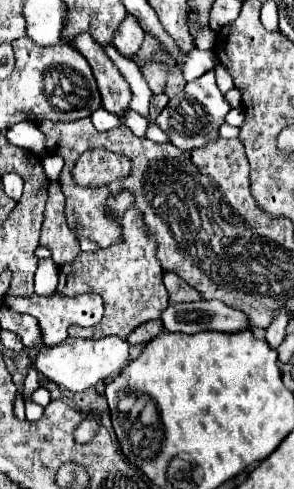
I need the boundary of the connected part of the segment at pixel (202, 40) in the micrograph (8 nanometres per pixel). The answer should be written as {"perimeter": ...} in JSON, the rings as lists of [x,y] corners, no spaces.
{"perimeter":[[[201,28],[201,32],[197,32],[197,48],[213,50],[213,46],[215,46],[215,32],[211,28]]]}

